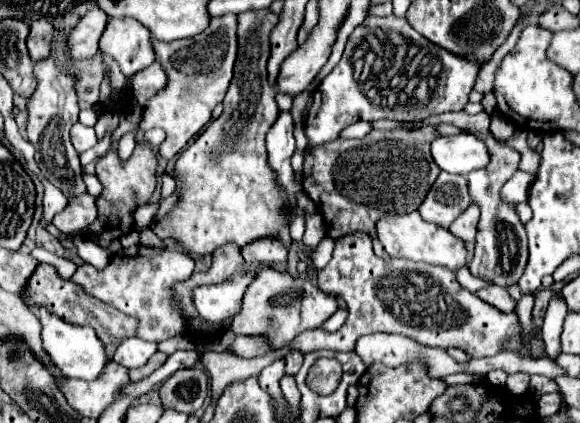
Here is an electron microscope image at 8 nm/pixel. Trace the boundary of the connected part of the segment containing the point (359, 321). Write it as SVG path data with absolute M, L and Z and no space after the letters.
M361 231L336 241L330 263L318 271L318 287L326 293L344 297L350 313L346 323L336 333L328 333L323 328L304 331L282 349L272 349L266 355L252 359L242 359L232 353L204 353L202 363L212 377L214 401L218 401L228 383L258 375L266 365L274 363L276 359L284 359L292 351L352 351L358 337L376 331L398 333L426 347L458 347L470 357L490 357L502 353L506 351L504 347L508 337L522 337L522 327L514 311L502 313L496 307L484 303L456 281L454 271L428 263L414 263L408 259L382 259L372 251L370 235Z

